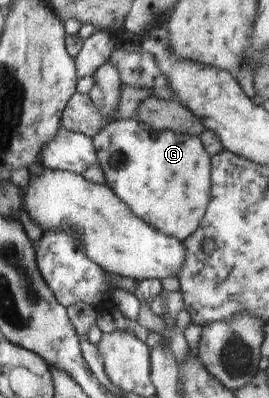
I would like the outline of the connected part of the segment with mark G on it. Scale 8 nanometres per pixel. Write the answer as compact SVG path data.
M136 118L110 120L93 138L98 163L106 176L105 184L131 212L165 236L183 242L200 225L210 201L211 157L199 137L172 130L158 131Z

